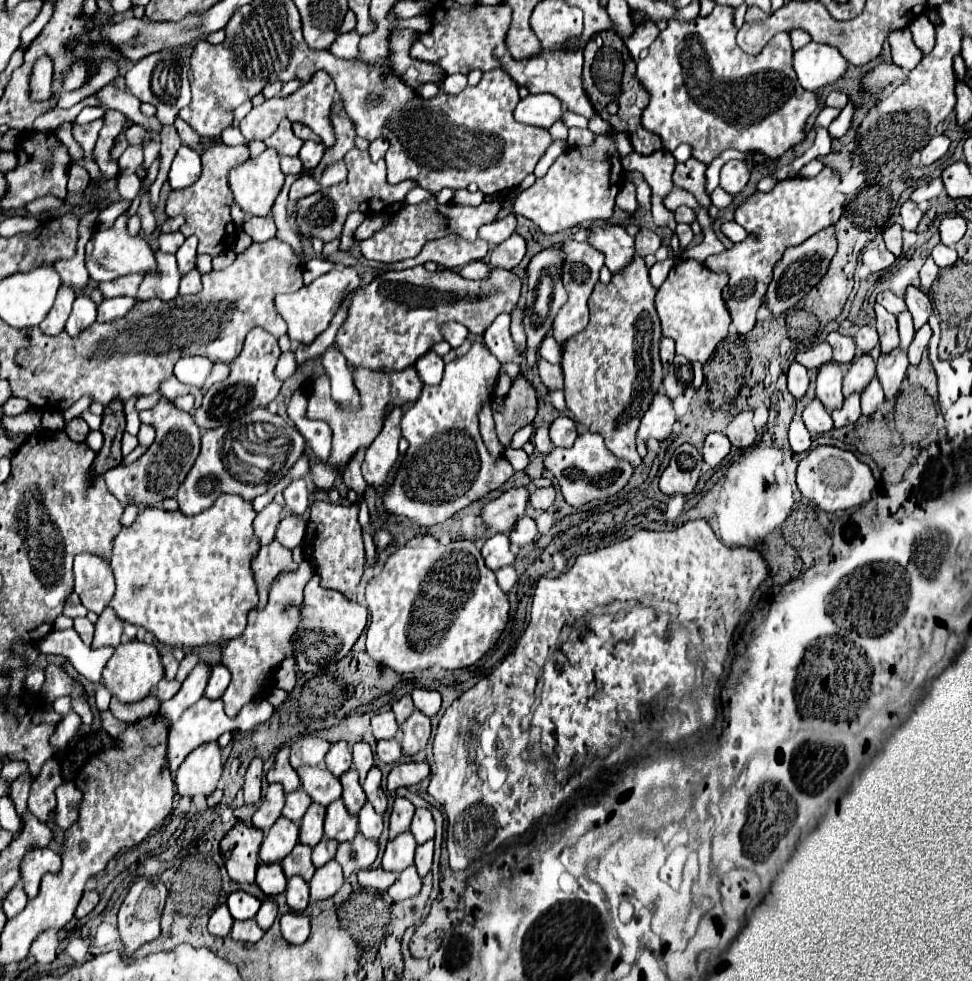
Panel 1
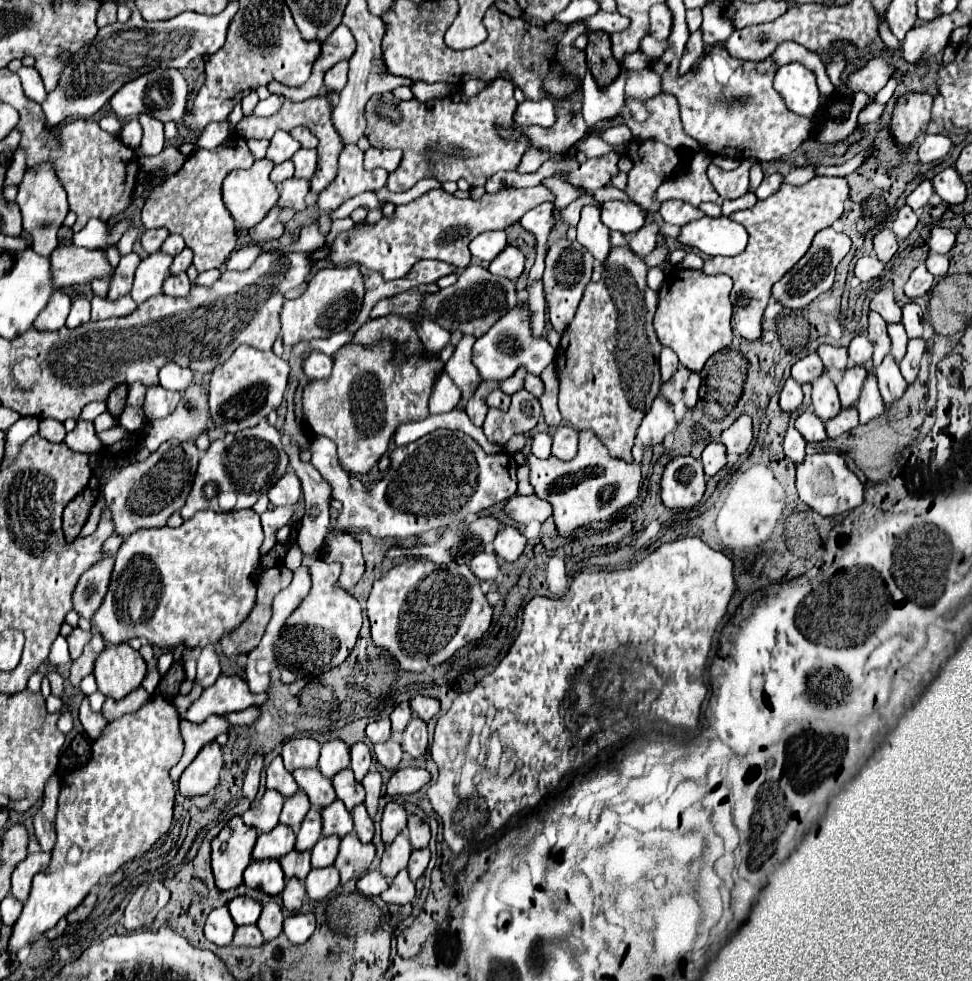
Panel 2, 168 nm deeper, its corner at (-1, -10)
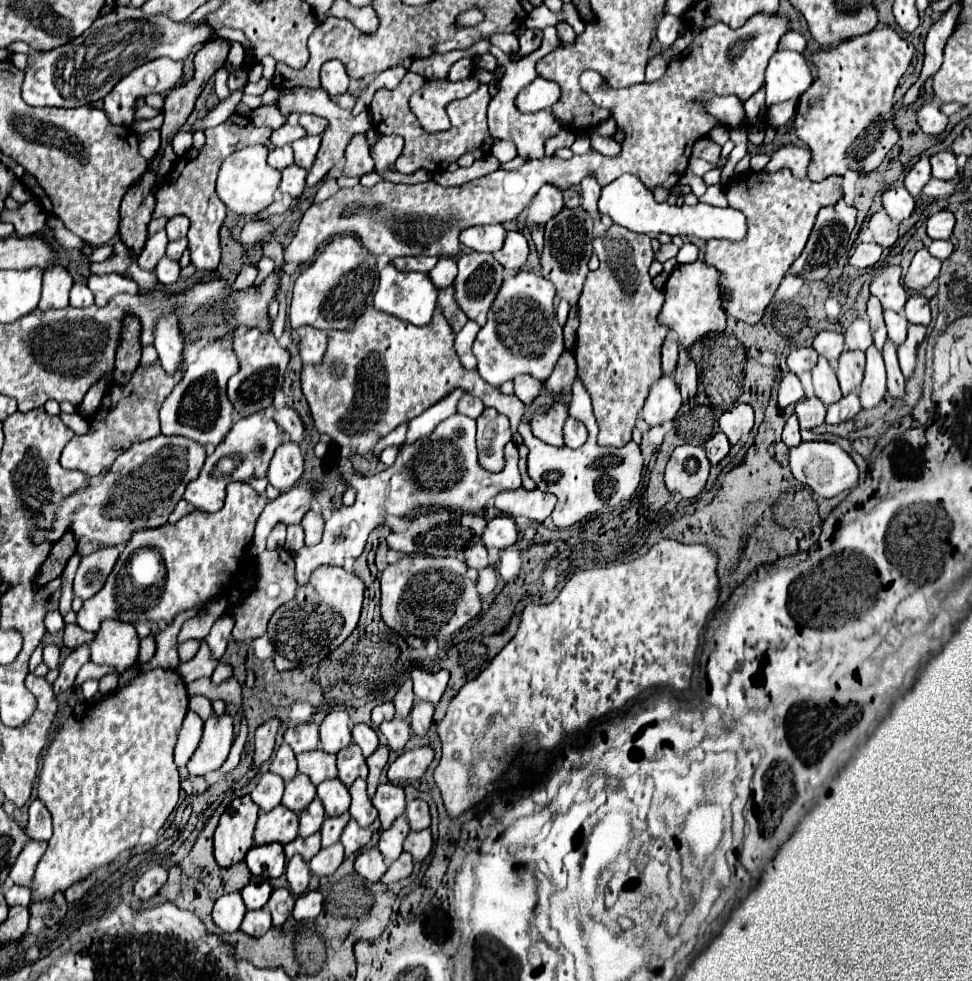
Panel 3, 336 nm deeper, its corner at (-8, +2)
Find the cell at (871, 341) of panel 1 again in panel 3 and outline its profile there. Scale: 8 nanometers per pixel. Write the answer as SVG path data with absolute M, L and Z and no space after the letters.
M856 318L846 330L844 330L844 344L850 350L866 350L872 346L872 332L868 328L868 320Z

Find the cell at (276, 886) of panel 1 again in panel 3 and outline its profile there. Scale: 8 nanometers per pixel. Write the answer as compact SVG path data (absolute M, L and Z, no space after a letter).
M278 842L264 844L264 846L252 846L246 856L246 864L254 876L262 878L278 878L284 872L284 848Z

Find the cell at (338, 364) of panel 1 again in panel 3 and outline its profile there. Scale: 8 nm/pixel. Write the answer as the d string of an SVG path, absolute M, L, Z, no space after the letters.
M304 328L304 336L300 338L298 350L304 364L320 364L324 352L326 352L326 332L320 332L316 328Z

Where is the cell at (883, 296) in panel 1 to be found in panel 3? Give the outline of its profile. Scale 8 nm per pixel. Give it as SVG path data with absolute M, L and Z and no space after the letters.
M888 266L880 276L876 276L870 284L870 294L880 300L882 308L890 308L898 314L904 314L908 292L900 284L900 266Z

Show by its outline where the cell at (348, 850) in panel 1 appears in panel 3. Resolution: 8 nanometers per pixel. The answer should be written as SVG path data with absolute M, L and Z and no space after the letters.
M350 820L340 838L340 842L346 850L346 856L352 856L352 854L360 852L362 848L366 848L370 842L370 836L372 836L372 828L360 828L356 824L356 820Z

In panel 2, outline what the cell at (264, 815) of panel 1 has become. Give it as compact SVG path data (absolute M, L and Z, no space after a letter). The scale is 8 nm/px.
M267 790L257 806L243 814L243 822L255 828L259 834L273 830L279 824L279 812L283 808L283 796L279 792Z

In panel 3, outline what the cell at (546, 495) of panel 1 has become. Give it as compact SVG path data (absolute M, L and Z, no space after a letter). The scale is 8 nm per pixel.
M518 488L518 490L500 492L494 498L494 506L502 514L508 514L510 518L526 516L530 520L544 522L552 514L552 510L556 506L556 496L546 494L546 492L540 492L538 488L536 490Z

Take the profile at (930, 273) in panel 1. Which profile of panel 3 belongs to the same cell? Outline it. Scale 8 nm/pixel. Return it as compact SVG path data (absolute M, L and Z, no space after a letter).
M922 248L912 258L912 264L904 276L904 286L908 290L920 292L922 288L930 286L930 282L938 276L938 272L940 272L940 260L936 260L934 256L928 254L926 248Z

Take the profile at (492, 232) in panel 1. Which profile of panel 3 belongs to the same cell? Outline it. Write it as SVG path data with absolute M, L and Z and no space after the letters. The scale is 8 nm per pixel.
M496 224L496 226L474 226L466 228L460 232L460 244L474 252L496 252L504 244L506 230Z

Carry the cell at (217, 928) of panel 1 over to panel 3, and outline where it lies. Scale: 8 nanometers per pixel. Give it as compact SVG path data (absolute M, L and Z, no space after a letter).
M240 892L220 896L214 904L214 910L212 910L214 924L226 934L232 934L240 928L240 922L244 918L244 914L246 914L246 908L244 908Z

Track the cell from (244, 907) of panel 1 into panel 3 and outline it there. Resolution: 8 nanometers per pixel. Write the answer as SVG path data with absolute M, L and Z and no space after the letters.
M250 882L248 886L242 888L242 898L248 910L258 910L264 908L270 894L272 894L272 886L268 882Z

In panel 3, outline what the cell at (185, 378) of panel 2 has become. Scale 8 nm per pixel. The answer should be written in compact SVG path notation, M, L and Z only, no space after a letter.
M174 314L160 316L154 324L154 348L158 352L158 358L162 362L164 372L172 374L182 360L184 352L184 340L180 338L178 330L178 318Z

